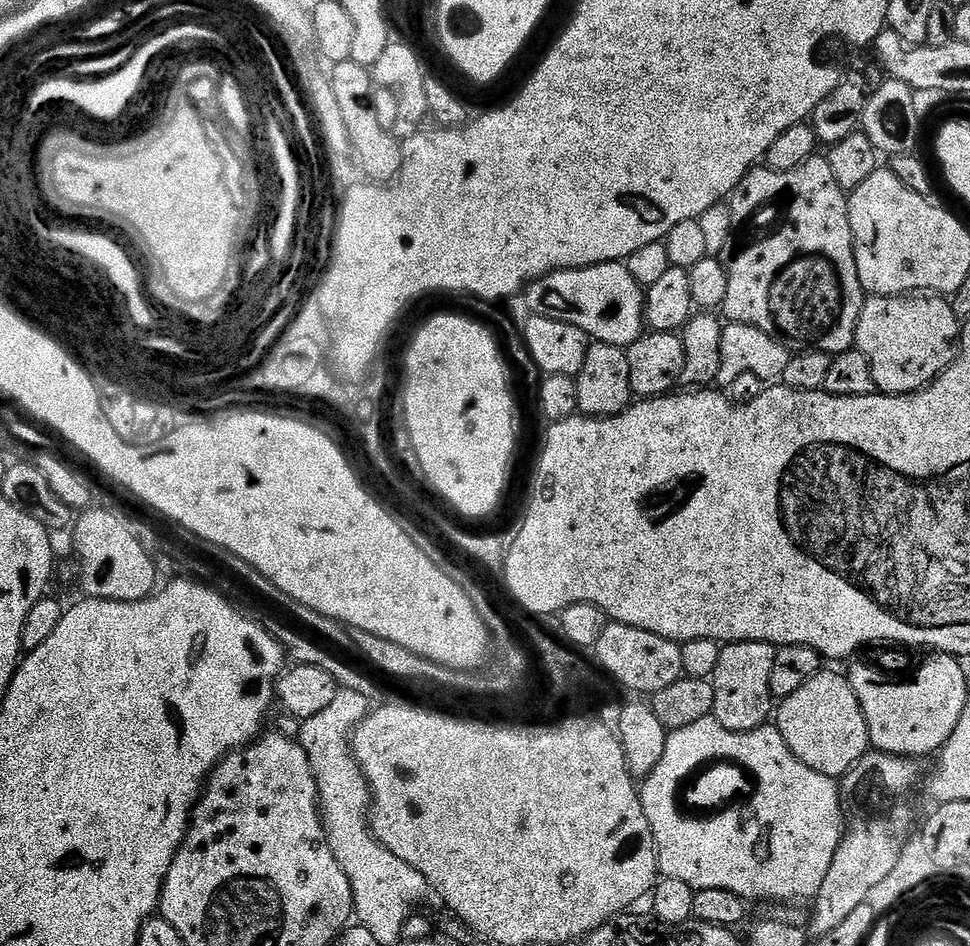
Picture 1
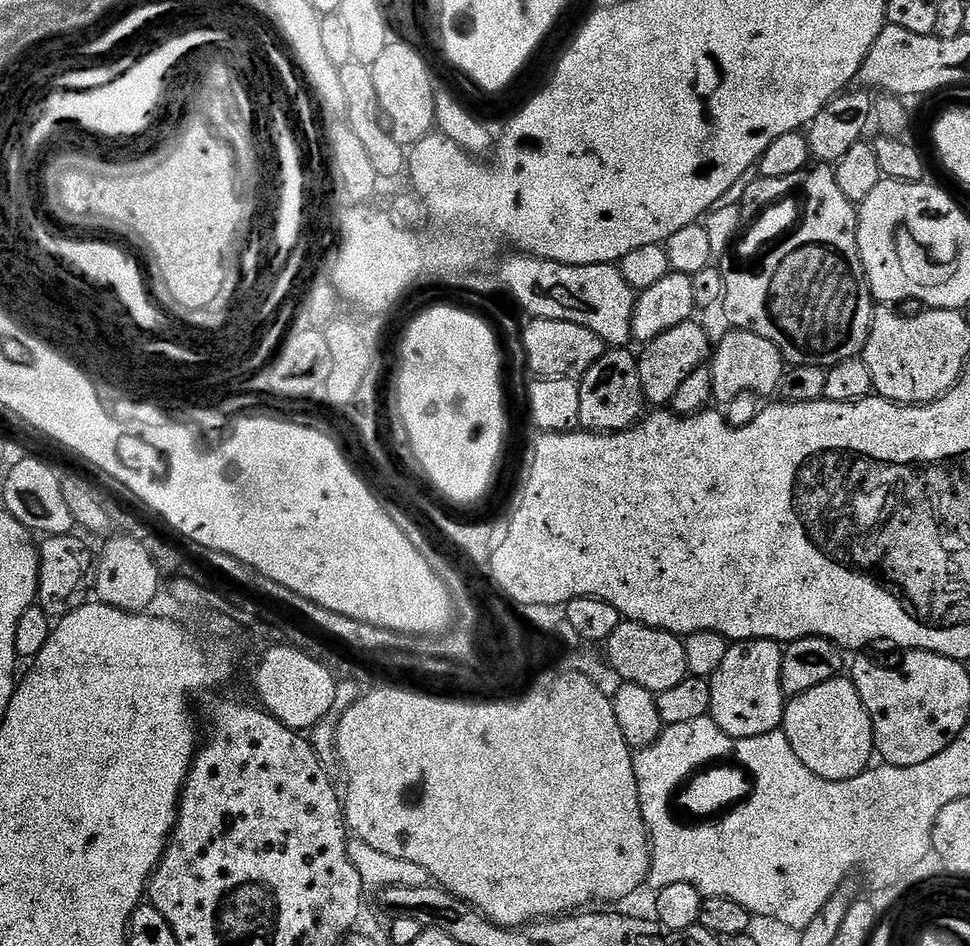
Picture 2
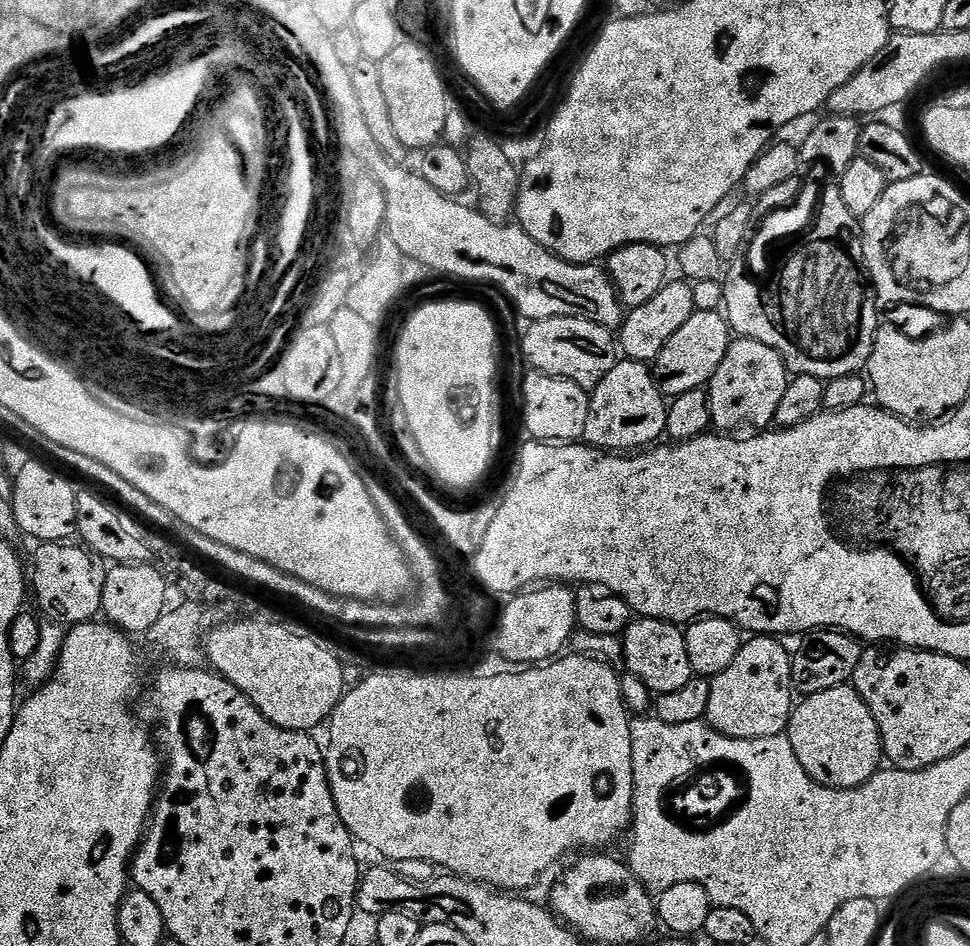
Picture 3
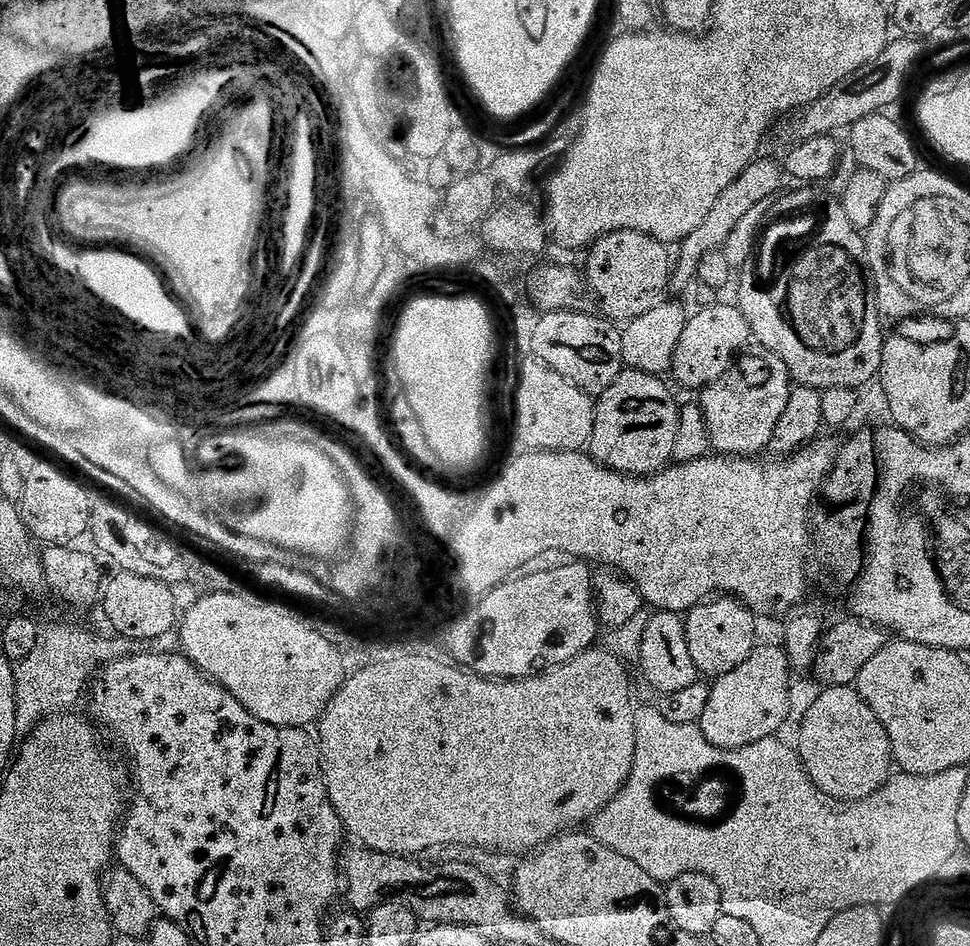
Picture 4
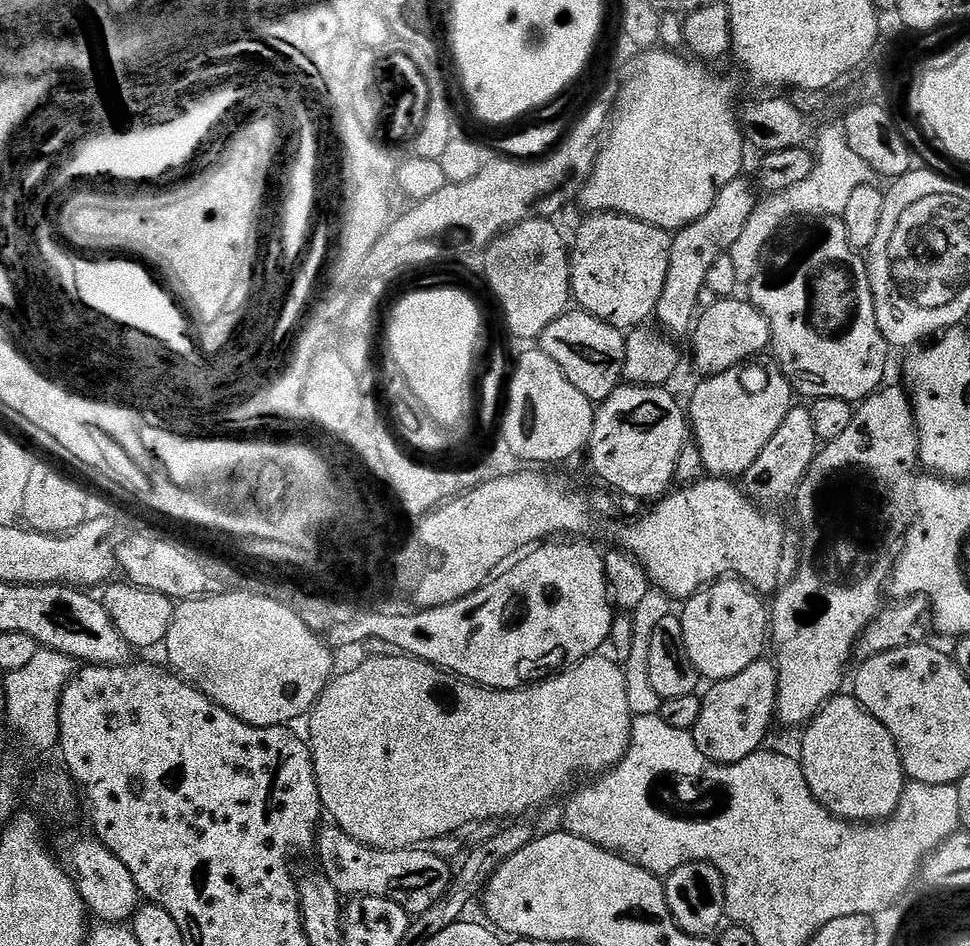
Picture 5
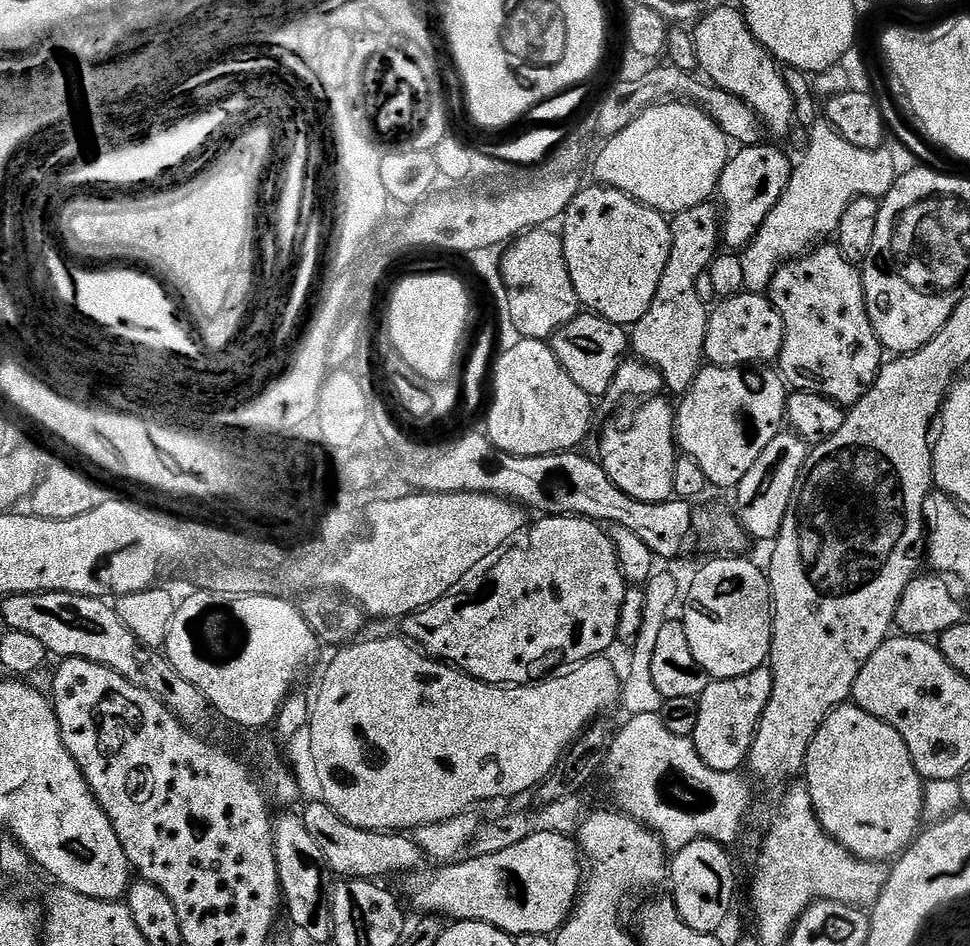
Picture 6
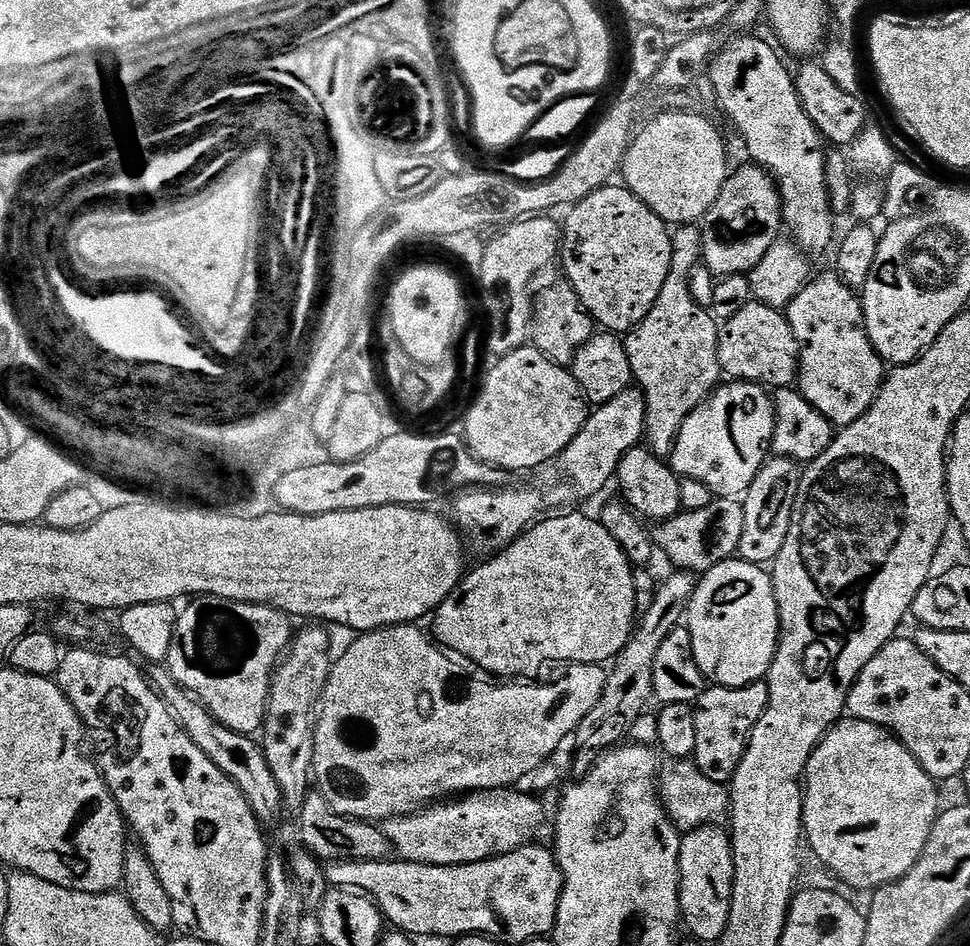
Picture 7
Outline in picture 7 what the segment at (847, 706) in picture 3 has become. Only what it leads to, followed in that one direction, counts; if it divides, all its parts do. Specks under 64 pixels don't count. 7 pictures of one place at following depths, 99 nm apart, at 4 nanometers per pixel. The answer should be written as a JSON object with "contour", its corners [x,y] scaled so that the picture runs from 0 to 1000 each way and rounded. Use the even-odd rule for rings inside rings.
{"contour":[[[877,759],[867,760],[865,765],[861,765],[858,771],[847,780],[847,784],[839,793],[839,797],[833,803],[833,814],[827,826],[829,834],[829,884],[831,892],[837,895],[837,901],[863,926],[866,930],[871,930],[878,939],[895,939],[902,941],[909,939],[913,934],[921,934],[924,930],[929,930],[933,924],[946,911],[955,890],[959,886],[959,877],[963,873],[965,864],[971,857],[969,850],[969,837],[966,826],[961,823],[955,814],[934,793],[930,783],[925,782],[914,770],[906,770],[904,765],[898,765],[892,761],[879,761]]]}

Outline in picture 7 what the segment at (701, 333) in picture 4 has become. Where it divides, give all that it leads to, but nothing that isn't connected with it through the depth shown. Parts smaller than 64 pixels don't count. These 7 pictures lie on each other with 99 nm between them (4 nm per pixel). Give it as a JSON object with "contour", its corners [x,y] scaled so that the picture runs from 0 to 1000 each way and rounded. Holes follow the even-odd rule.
{"contour":[[[776,319],[765,323],[757,336],[745,339],[740,383],[743,394],[755,402],[773,402],[796,412],[813,409],[825,391],[825,367],[811,333],[789,321]]]}

